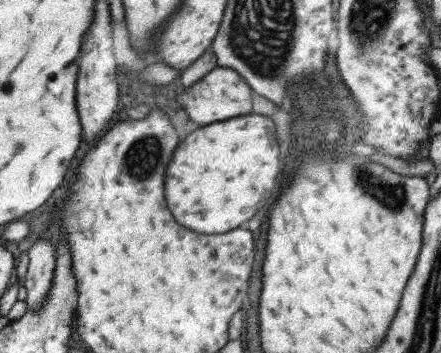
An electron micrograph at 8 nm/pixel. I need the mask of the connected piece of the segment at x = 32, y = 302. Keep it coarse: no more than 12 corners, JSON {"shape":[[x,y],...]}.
{"shape":[[43,238],[31,246],[25,312],[41,309],[53,287],[58,251]]}

